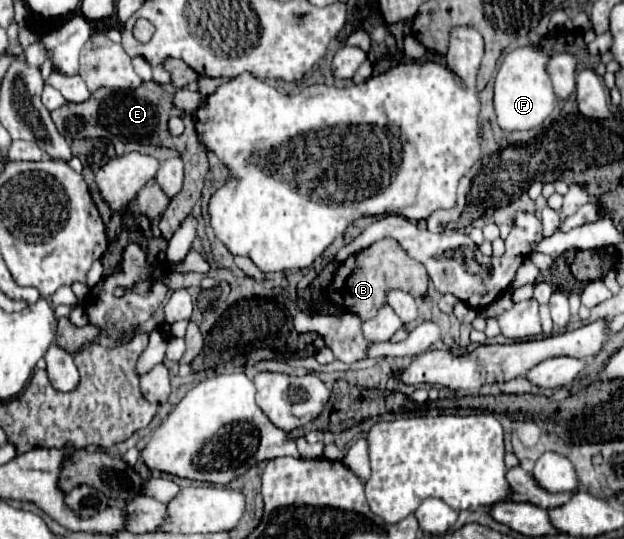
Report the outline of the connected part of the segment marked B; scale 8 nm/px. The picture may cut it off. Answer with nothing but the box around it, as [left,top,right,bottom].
[329,239,427,321]

